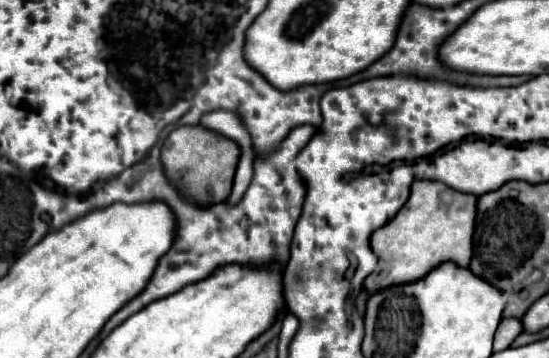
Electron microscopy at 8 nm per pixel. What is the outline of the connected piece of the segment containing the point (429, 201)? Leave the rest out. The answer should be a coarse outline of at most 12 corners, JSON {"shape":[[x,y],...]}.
{"shape":[[414,181],[372,235],[368,291],[472,257],[478,195]]}

